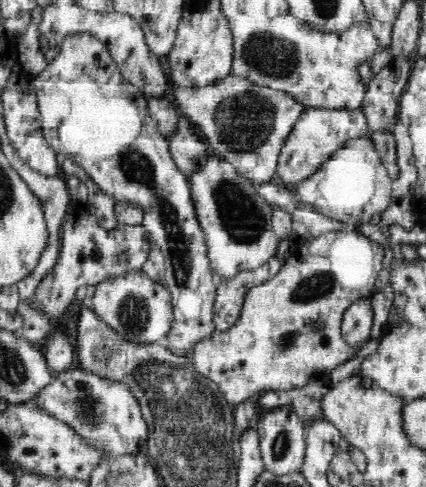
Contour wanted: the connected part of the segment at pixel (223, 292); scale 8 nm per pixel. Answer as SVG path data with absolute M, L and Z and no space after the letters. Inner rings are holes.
M271 257L255 272L241 272L232 277L220 279L214 300L213 322L217 330L224 331L237 320L241 305L249 287L269 280L281 268L277 257Z

